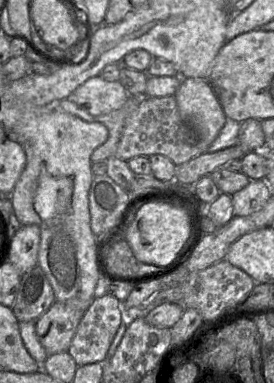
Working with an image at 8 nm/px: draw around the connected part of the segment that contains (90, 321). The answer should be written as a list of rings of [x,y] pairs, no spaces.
[[[98,293],[81,319],[68,353],[77,366],[102,362],[123,321],[123,304],[109,293]]]

